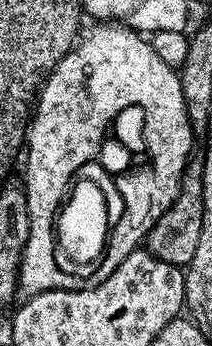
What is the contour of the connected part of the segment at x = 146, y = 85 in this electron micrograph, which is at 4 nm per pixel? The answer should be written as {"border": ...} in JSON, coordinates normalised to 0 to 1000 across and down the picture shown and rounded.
{"border":[[[448,69],[429,101],[401,110],[340,142],[330,156],[307,159],[283,179],[264,179],[259,199],[217,217],[137,341],[118,413],[118,457],[127,445],[118,535],[146,668],[108,731],[108,772],[90,780],[90,832],[127,855],[184,850],[203,838],[330,838],[396,824],[401,806],[387,803],[396,795],[340,786],[269,743],[269,621],[283,595],[302,592],[307,564],[321,558],[316,538],[340,535],[344,486],[406,480],[420,448],[458,431],[458,416],[472,410],[467,387],[486,376],[486,361],[505,353],[505,341],[538,335],[542,318],[599,306],[599,295],[656,295],[684,309],[693,399],[722,451],[722,486],[693,488],[660,514],[580,523],[580,540],[599,555],[599,587],[627,598],[599,607],[599,630],[580,630],[585,679],[665,671],[675,676],[698,647],[726,645],[802,604],[807,587],[849,561],[863,491],[910,445],[901,436],[910,373],[882,332],[877,283],[858,275],[858,237],[830,194],[778,185],[778,173],[741,162],[708,118],[660,90],[627,87],[613,75]]]}

